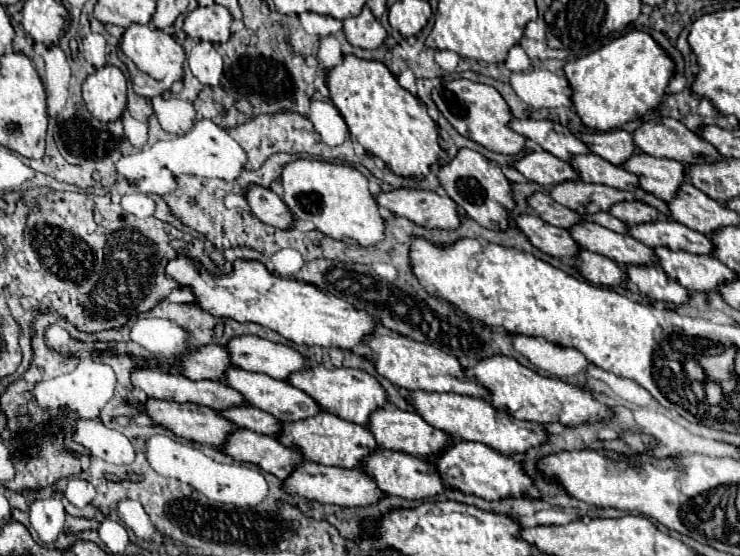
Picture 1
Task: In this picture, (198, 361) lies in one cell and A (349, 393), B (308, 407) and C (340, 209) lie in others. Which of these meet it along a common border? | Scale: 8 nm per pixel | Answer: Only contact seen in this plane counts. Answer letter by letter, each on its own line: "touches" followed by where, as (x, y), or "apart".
A: apart
B: touches (227, 371)
C: apart

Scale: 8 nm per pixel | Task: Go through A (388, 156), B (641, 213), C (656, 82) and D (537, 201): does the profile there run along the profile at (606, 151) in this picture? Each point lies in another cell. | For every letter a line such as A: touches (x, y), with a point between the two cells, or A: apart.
A: apart
B: apart
C: touches (608, 130)
D: apart

